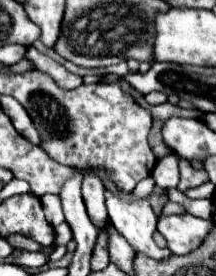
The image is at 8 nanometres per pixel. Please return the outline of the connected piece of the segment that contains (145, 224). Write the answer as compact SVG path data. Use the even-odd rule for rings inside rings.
M105 193L105 203L107 203L111 225L127 239L127 243L135 249L135 253L143 253L151 259L167 259L171 255L169 249L159 249L153 241L153 233L157 231L157 215L153 213L147 201L123 201L111 193Z

